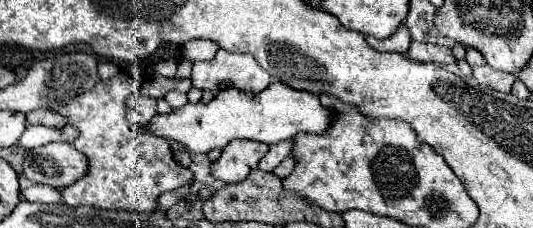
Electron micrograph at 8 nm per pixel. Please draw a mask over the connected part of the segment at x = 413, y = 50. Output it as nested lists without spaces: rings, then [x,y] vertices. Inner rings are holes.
[[[412,41],[410,49],[406,51],[406,57],[410,61],[420,61],[420,63],[440,63],[440,65],[454,63],[452,49],[440,47],[428,41]]]

